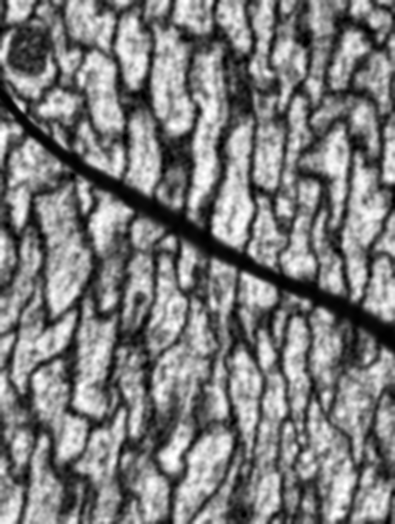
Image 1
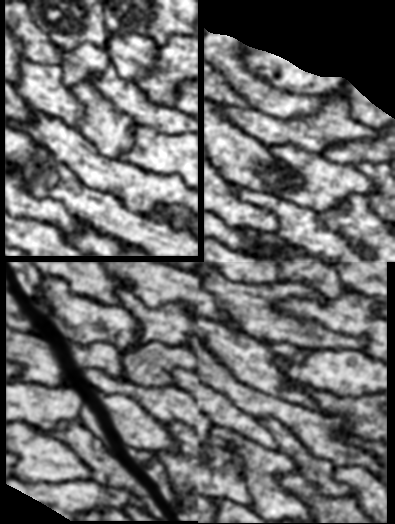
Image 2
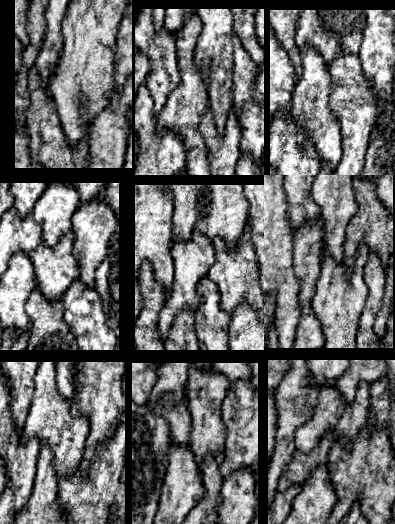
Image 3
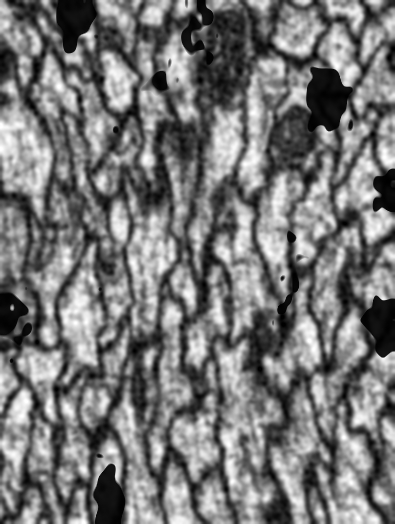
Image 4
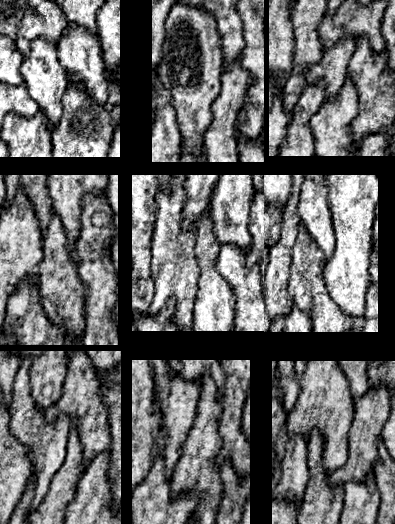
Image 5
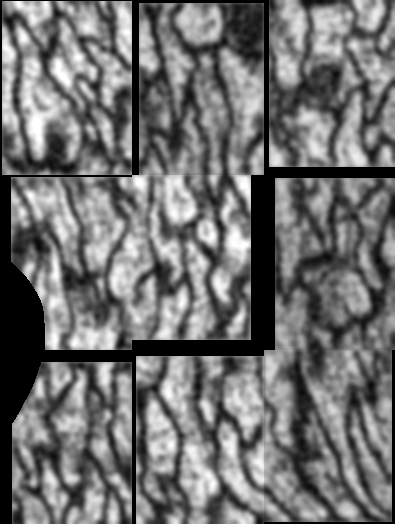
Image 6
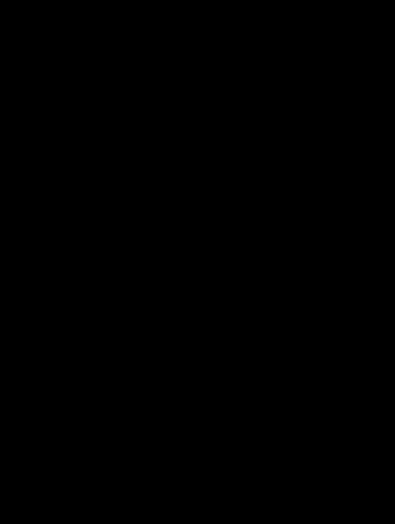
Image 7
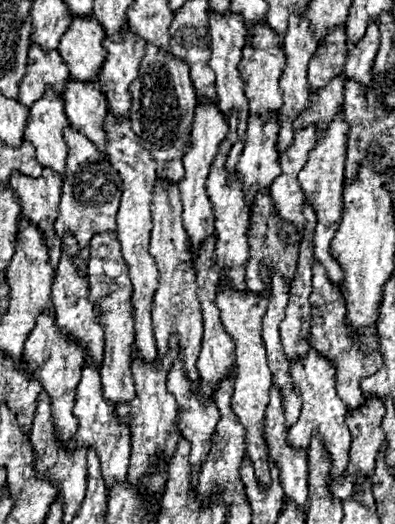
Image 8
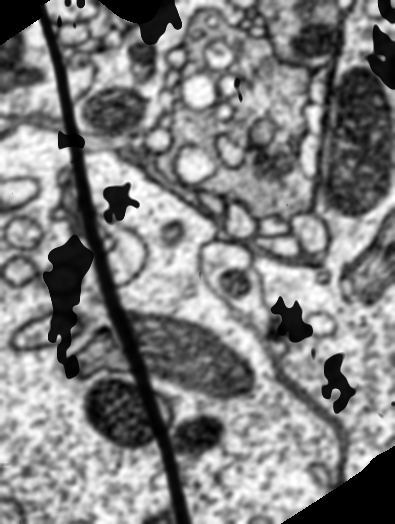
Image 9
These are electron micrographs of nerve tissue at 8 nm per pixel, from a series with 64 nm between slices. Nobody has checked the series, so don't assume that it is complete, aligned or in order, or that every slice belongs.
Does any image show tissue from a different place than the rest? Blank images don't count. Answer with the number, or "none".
9

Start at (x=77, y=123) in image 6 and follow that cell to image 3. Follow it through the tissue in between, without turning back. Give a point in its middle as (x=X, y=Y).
(x=87, y=69)

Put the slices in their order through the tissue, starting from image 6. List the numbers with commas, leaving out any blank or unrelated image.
6, 4, 3, 8, 5, 2, 1

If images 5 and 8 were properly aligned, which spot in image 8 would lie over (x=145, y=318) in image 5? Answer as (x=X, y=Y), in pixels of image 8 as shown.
(x=148, y=380)

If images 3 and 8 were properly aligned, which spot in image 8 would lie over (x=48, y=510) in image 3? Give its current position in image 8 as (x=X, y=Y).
(x=101, y=503)

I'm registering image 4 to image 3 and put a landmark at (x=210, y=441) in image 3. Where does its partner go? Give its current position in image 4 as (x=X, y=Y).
(x=152, y=34)

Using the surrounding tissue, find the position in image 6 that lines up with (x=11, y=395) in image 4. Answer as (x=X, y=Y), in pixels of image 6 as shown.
(x=69, y=389)

